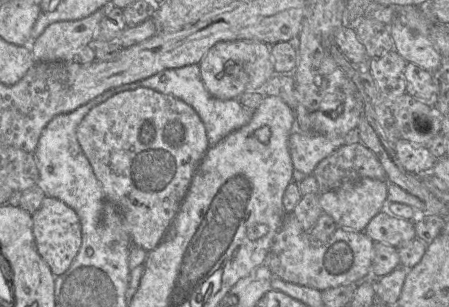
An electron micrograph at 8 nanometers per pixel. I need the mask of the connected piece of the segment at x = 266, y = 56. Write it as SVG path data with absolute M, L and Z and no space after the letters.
M226 41L214 45L199 62L201 80L215 98L237 99L247 91L259 91L262 85L277 74L273 65L271 45L259 41Z

